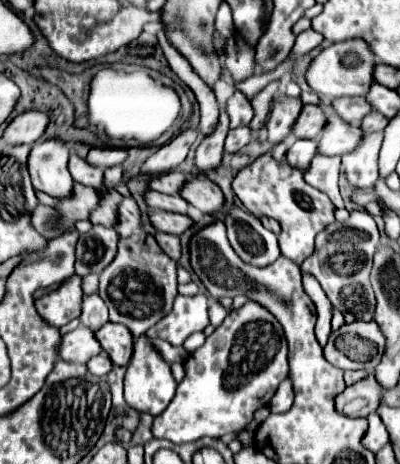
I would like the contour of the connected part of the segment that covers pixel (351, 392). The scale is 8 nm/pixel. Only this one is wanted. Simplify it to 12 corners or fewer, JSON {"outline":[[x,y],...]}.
{"outline":[[373,376],[347,386],[335,400],[337,412],[367,418],[383,388]]}

